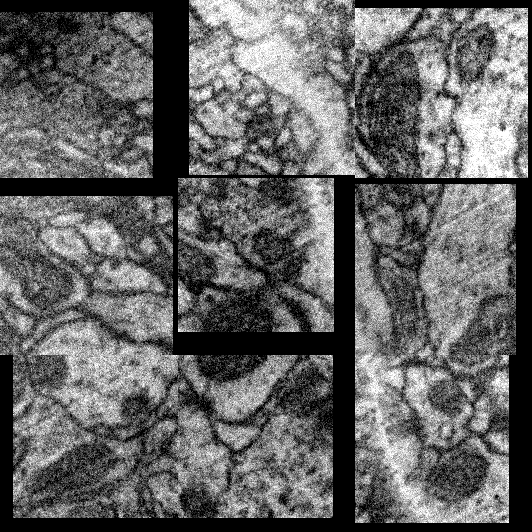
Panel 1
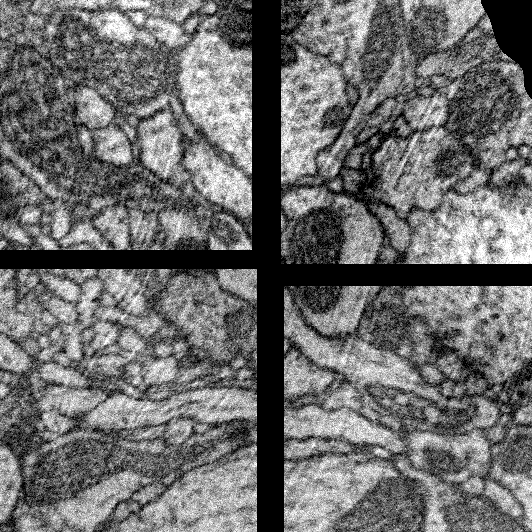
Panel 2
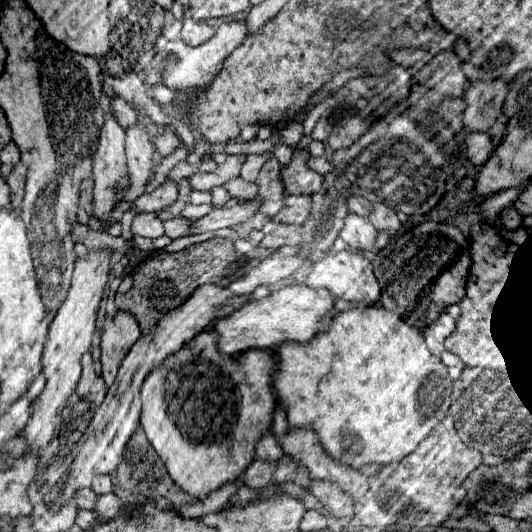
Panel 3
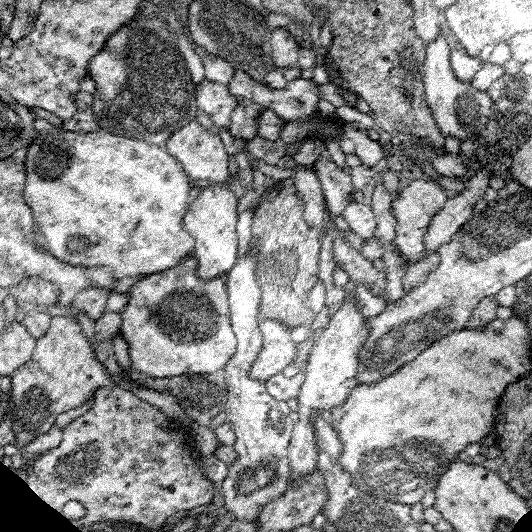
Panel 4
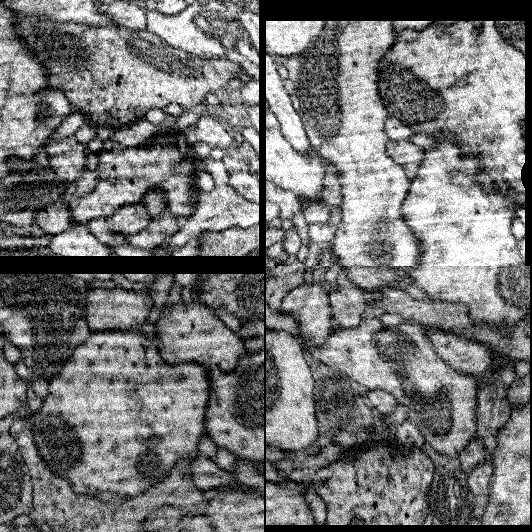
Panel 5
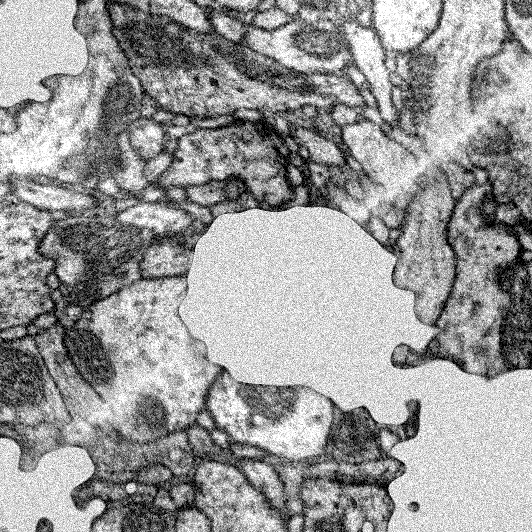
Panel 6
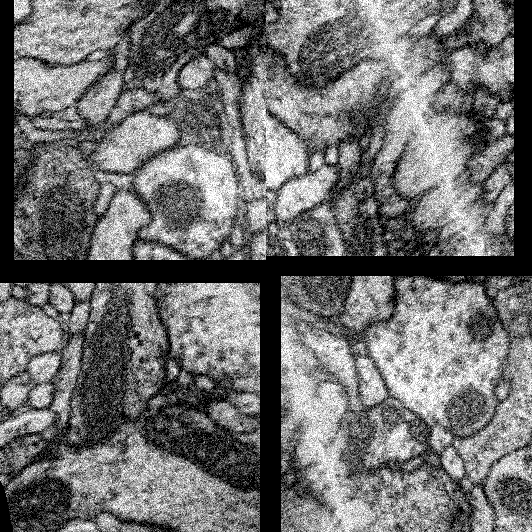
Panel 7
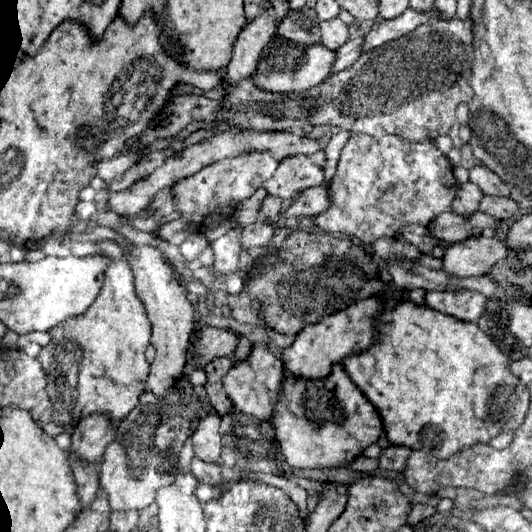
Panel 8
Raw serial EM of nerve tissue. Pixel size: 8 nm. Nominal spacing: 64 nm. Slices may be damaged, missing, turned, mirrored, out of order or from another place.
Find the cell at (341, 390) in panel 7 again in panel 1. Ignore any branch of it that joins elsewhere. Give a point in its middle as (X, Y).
(103, 238)

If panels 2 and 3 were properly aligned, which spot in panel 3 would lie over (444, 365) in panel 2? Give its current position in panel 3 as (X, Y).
(104, 499)

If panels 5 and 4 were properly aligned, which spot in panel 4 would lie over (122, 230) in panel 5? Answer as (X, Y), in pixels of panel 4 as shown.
(250, 124)

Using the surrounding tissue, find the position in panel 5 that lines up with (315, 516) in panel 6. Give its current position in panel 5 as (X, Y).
(336, 508)

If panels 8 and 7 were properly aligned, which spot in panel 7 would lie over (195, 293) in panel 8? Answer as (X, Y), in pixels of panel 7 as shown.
(38, 117)

